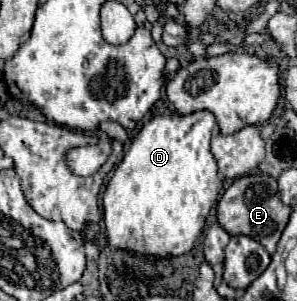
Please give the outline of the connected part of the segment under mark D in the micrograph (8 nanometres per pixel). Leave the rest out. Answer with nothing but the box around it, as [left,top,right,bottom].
[103,111,221,257]

